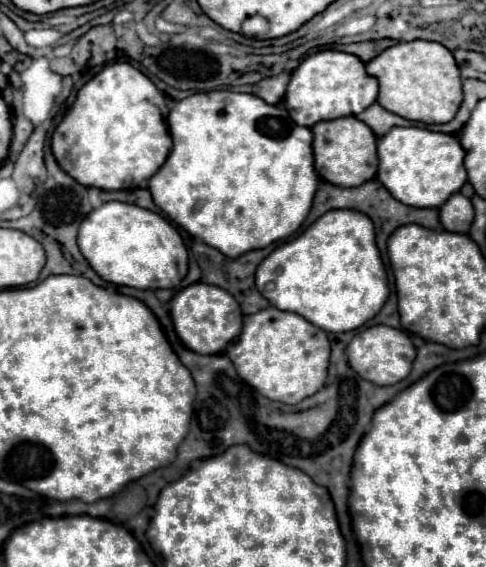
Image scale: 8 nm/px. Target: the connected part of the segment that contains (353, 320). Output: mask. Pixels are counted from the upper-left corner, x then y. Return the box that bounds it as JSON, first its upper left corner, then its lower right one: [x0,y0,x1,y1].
[256,210,390,332]

